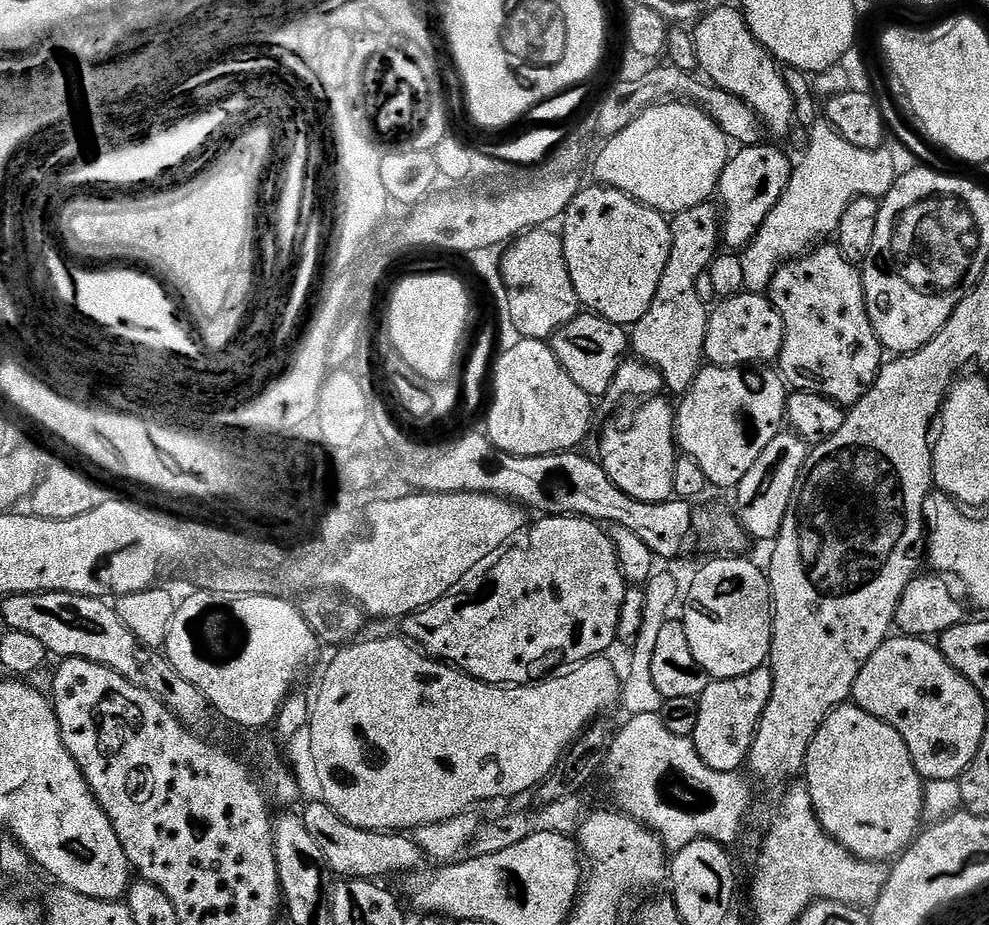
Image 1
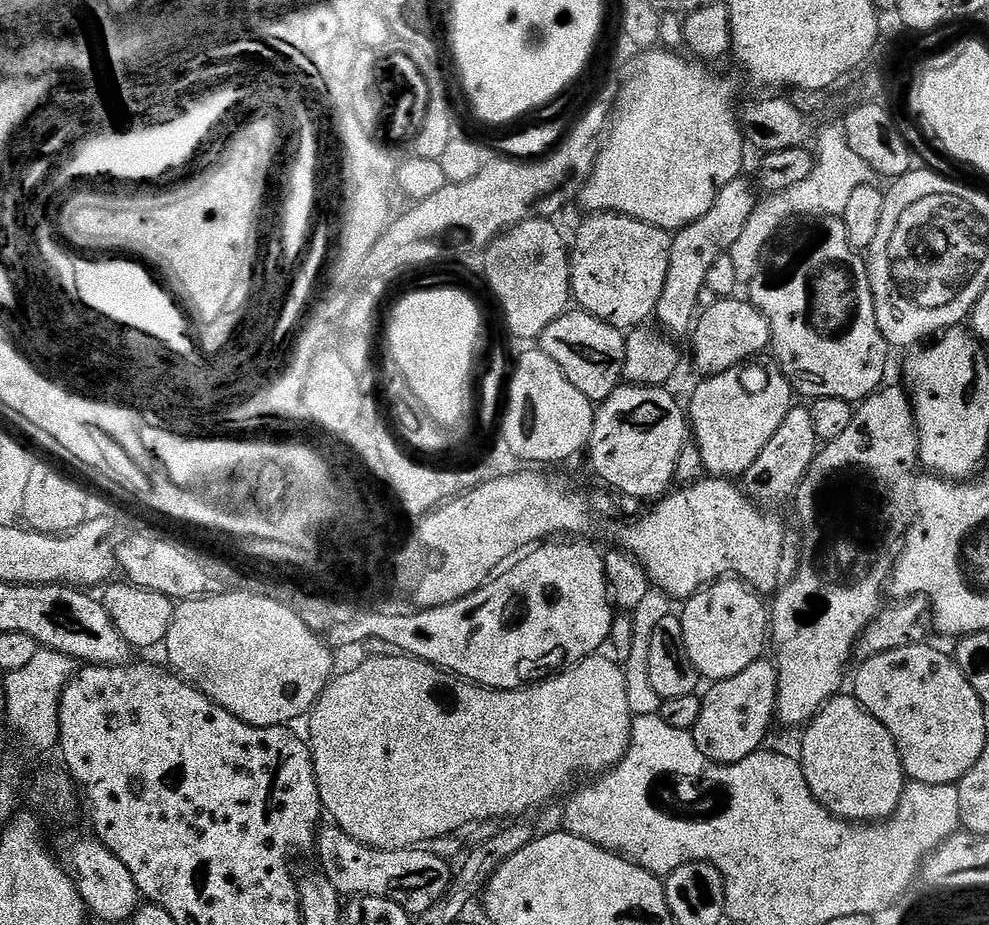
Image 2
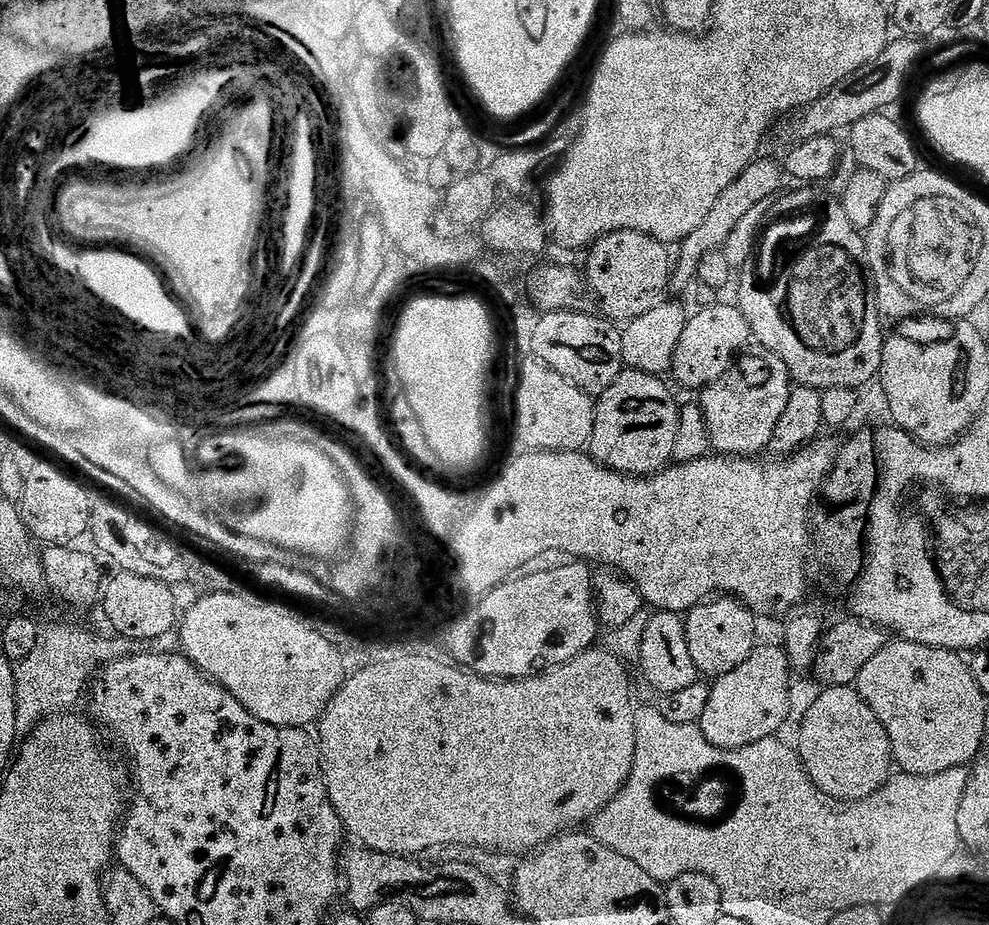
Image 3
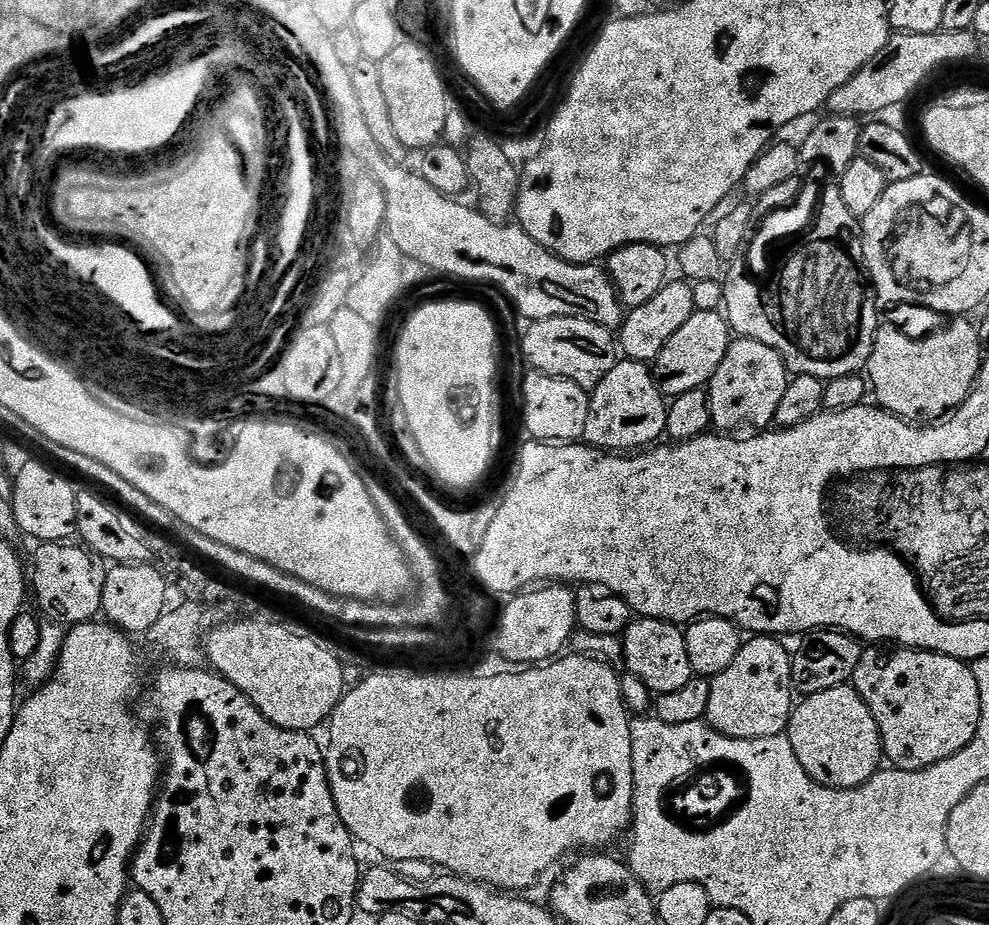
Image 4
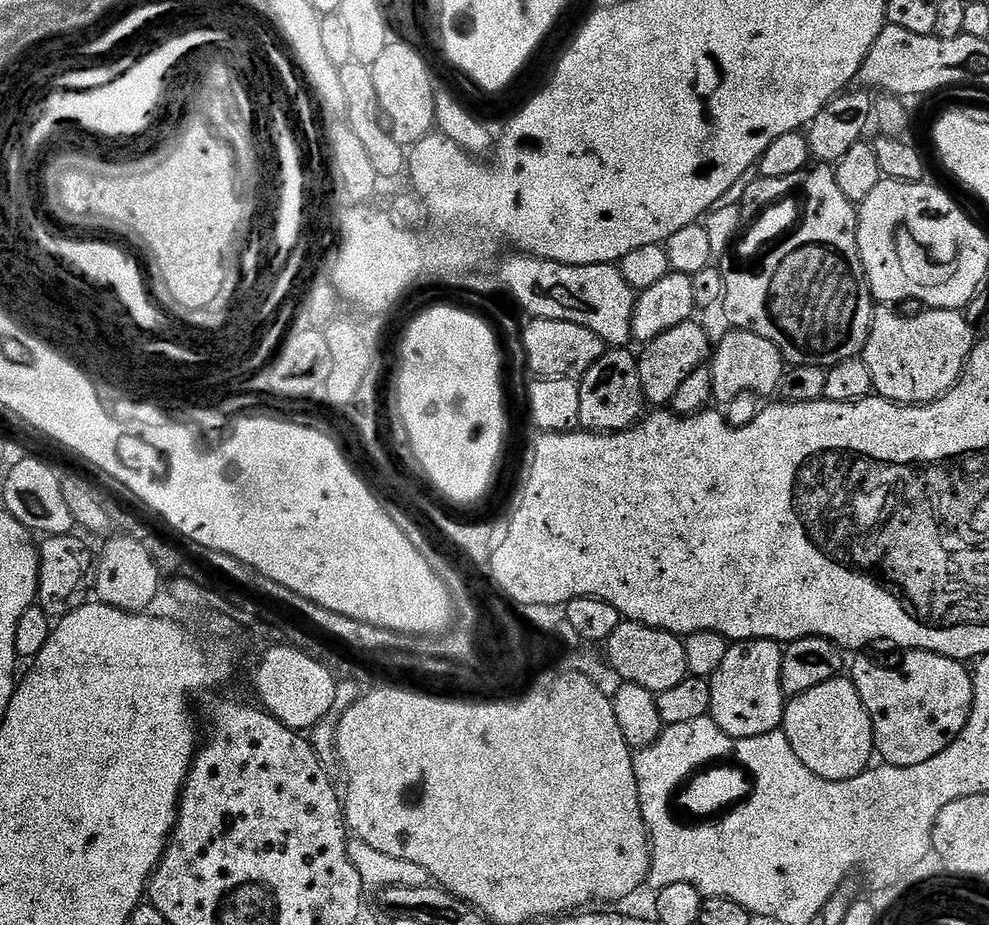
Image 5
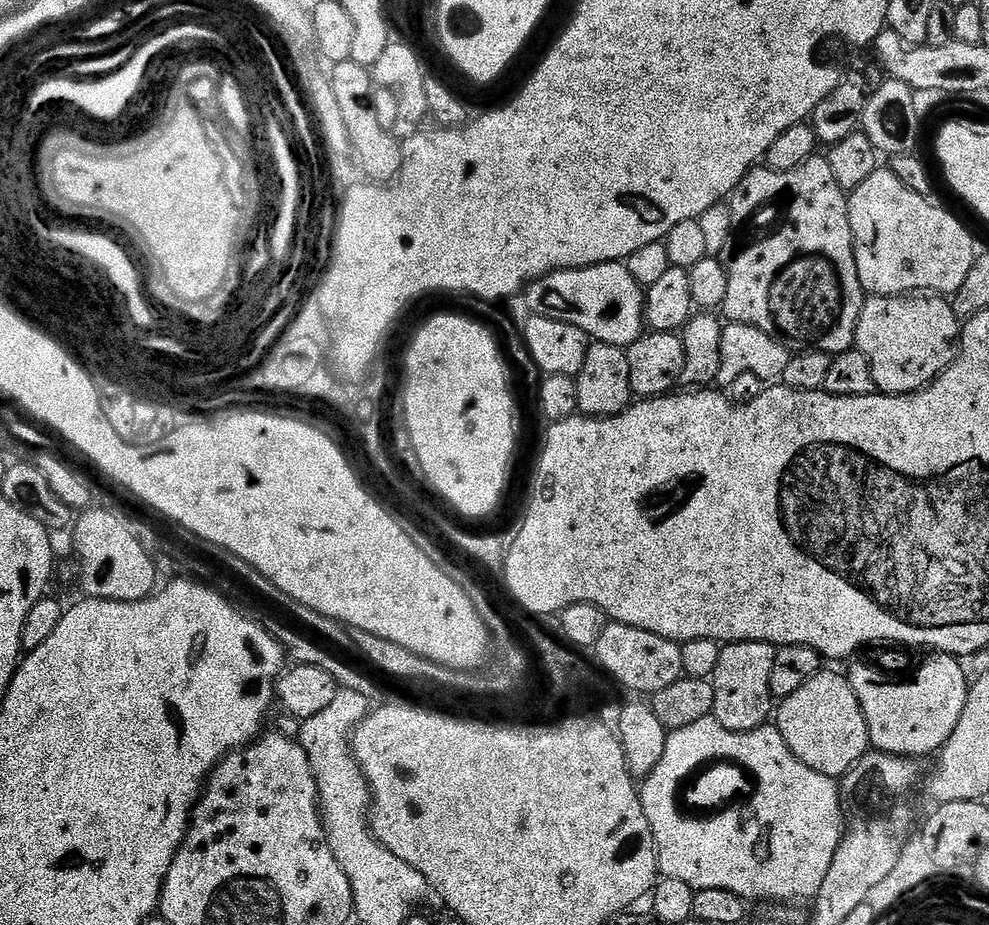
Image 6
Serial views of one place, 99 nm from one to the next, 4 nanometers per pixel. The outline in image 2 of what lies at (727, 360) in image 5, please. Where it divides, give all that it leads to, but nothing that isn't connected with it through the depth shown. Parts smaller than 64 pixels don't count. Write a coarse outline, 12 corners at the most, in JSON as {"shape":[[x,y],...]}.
{"shape":[[779,364],[701,379],[705,473],[740,478],[794,407]]}

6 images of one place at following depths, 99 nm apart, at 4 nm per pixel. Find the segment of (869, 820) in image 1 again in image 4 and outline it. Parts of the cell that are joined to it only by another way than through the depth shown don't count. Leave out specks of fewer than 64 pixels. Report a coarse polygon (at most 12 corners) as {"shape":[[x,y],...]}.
{"shape":[[851,683],[803,697],[786,735],[824,788],[881,771],[878,722]]}

